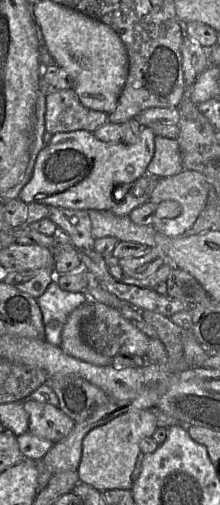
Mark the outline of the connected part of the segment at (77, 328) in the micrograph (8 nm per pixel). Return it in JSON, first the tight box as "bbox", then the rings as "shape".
{"bbox":[60,302,112,366],"shape":[[[86,302],[69,314],[62,330],[60,347],[64,353],[76,359],[97,366],[109,366],[112,364],[112,357],[97,352],[83,336],[83,326],[92,313],[93,304]]]}

